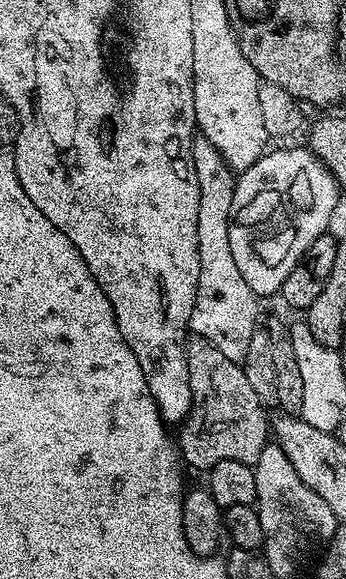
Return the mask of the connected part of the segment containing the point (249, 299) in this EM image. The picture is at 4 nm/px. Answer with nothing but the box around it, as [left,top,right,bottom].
[190,136,258,363]

